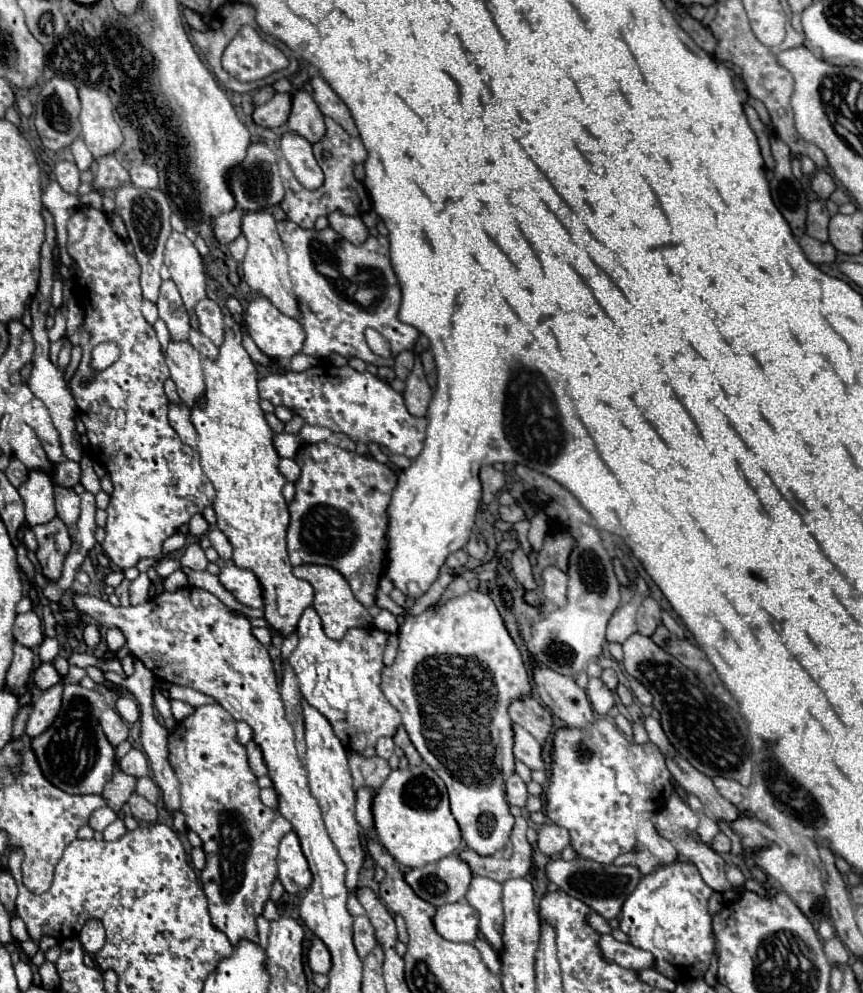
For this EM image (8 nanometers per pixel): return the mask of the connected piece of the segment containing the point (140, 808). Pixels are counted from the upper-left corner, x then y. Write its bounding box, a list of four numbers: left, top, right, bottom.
[127,793,157,823]

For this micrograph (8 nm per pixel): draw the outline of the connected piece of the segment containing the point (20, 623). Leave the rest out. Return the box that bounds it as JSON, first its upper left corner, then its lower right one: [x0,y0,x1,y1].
[13,611,43,647]

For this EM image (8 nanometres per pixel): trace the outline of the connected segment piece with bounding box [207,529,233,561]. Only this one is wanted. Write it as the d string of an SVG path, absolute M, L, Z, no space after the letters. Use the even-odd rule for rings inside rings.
M211 529L211 531L207 533L207 537L211 539L211 545L213 545L215 551L219 553L219 557L225 559L225 561L229 561L229 559L231 559L231 551L233 551L229 539L227 539L219 529Z

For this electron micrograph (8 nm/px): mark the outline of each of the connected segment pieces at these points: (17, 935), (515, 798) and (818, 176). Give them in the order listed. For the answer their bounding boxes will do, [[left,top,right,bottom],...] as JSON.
[[10,917,30,942],[507,775,527,807],[811,171,837,201]]

